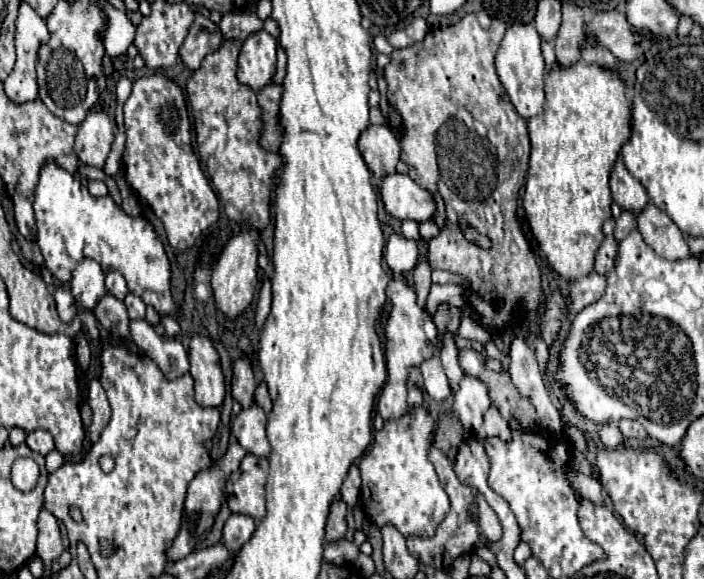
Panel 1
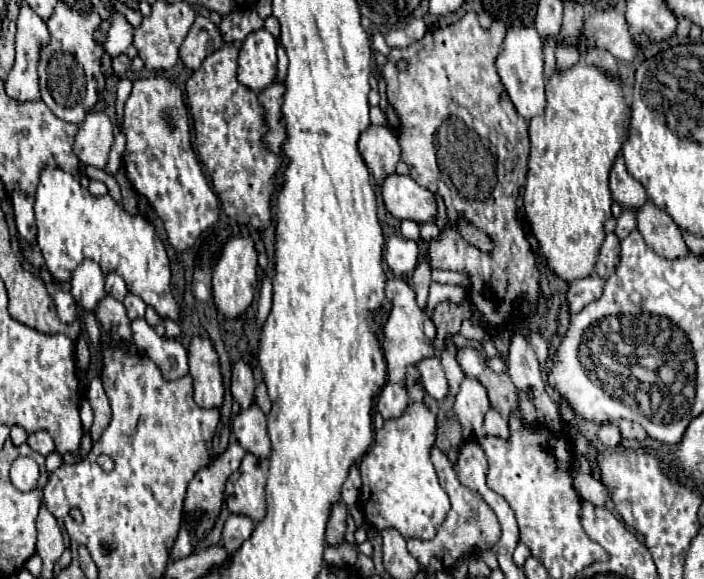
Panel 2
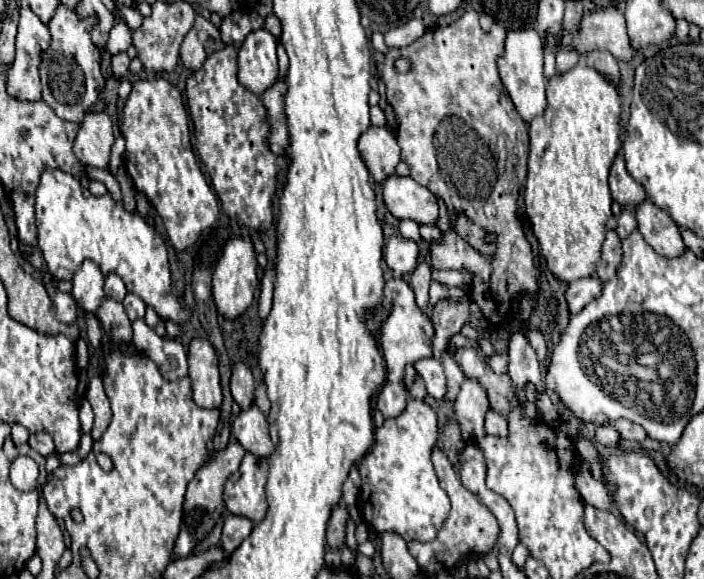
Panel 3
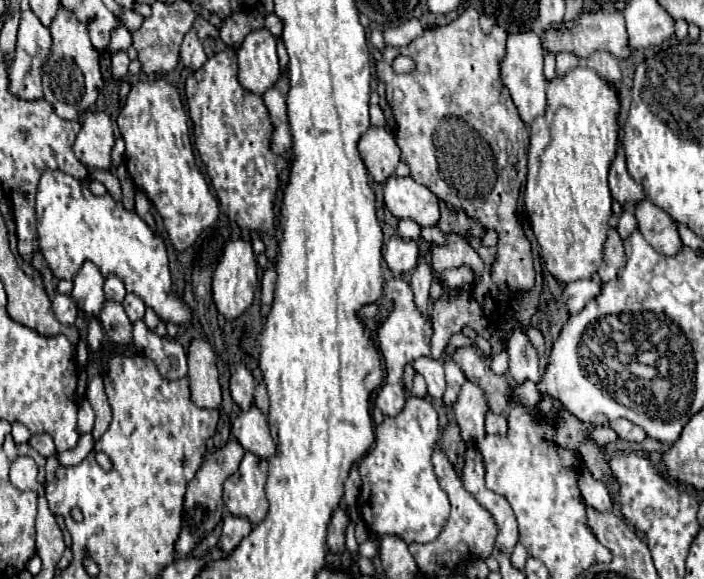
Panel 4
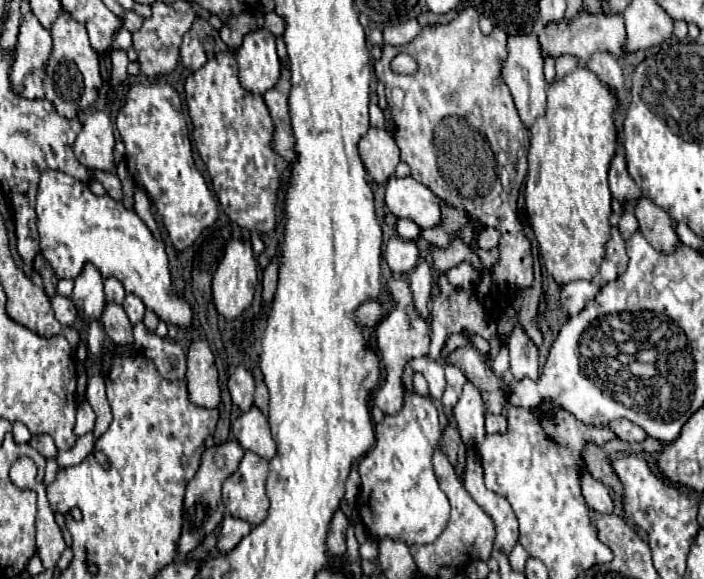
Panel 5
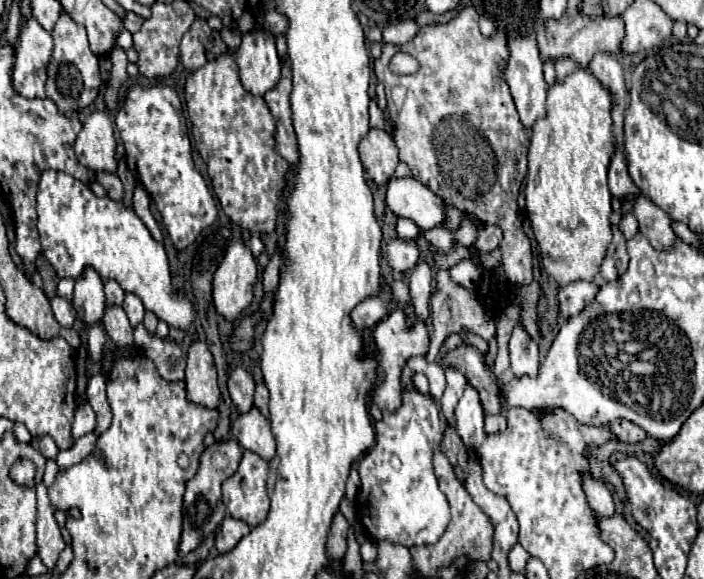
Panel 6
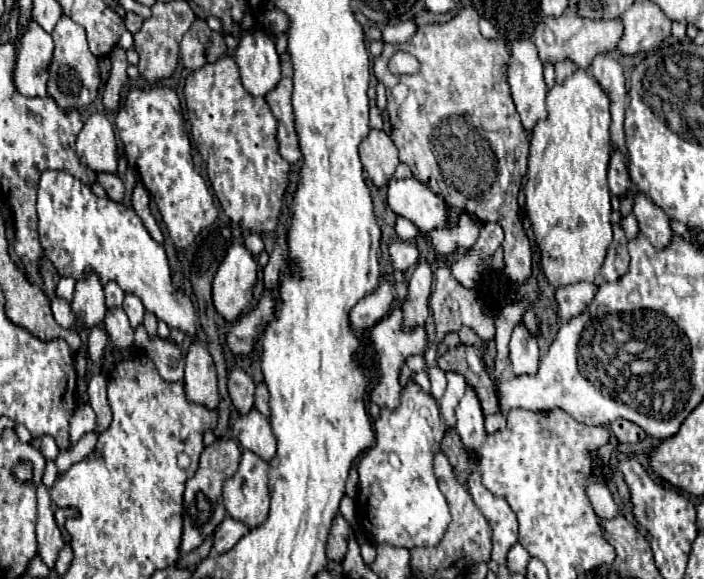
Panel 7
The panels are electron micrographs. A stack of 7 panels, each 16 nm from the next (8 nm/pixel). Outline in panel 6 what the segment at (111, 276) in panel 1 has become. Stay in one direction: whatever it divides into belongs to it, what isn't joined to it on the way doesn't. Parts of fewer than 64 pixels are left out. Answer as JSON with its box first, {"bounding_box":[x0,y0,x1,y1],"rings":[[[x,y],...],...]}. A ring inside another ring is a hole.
{"bounding_box":[104,280,124,306],"rings":[[[108,280],[104,284],[104,294],[106,294],[108,306],[120,306],[124,300],[124,290],[120,288],[120,284],[116,284],[116,280]]]}

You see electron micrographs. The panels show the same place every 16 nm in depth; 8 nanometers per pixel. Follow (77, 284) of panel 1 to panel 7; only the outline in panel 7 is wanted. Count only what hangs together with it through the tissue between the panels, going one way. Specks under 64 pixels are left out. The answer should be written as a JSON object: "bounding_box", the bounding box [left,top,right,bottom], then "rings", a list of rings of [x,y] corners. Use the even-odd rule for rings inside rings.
{"bounding_box":[72,274,106,330],"rings":[[[88,274],[86,280],[78,280],[72,300],[72,310],[88,330],[102,324],[106,306],[104,306],[102,284],[96,278],[96,274]]]}

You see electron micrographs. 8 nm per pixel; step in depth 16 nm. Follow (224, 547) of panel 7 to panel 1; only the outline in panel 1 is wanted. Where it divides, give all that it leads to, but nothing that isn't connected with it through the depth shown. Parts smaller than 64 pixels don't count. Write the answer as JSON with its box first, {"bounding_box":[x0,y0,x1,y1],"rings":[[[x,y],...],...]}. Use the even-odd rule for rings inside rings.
{"bounding_box":[222,514,256,552],"rings":[[[230,514],[230,518],[224,524],[222,542],[230,552],[238,552],[244,542],[252,538],[256,530],[256,522],[250,516],[244,514]]]}

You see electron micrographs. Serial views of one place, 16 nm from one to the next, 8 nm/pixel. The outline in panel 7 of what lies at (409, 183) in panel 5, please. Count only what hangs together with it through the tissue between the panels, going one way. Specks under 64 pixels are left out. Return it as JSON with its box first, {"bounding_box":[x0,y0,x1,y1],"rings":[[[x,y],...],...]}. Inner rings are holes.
{"bounding_box":[388,178,448,234],"rings":[[[416,178],[388,182],[388,206],[408,218],[422,234],[448,226],[448,206],[426,184]]]}

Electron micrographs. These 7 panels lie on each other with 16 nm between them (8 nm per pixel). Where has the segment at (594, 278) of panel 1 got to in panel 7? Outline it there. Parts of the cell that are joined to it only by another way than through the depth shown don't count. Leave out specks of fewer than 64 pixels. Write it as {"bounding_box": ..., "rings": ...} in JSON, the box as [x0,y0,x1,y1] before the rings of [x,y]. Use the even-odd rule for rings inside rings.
{"bounding_box":[554,284,596,320],"rings":[[[574,284],[558,288],[554,294],[554,312],[560,320],[570,320],[584,312],[584,308],[592,302],[596,294],[596,284]]]}

